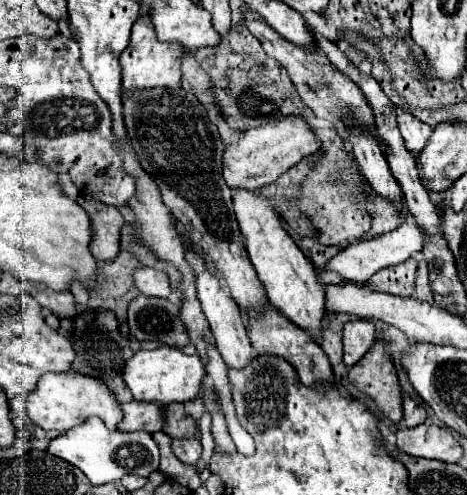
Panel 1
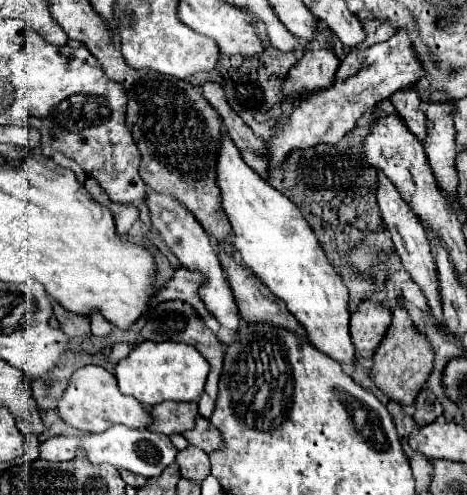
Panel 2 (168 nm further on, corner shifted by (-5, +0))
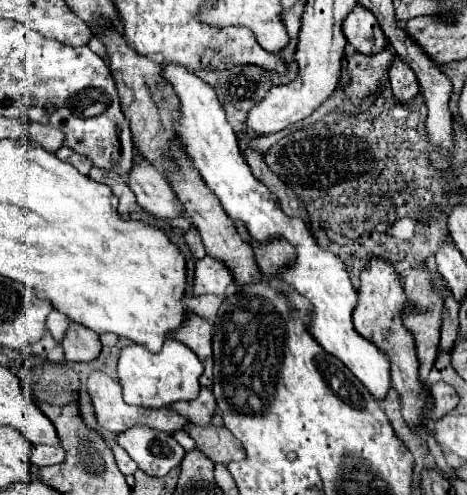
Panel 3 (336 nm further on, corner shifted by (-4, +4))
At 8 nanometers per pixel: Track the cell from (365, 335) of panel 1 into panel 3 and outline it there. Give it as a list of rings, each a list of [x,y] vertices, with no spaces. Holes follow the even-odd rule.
[[[372,259],[370,267],[360,273],[360,291],[358,305],[354,309],[354,329],[368,341],[384,351],[390,359],[392,385],[402,397],[402,415],[408,425],[418,423],[424,415],[424,407],[430,403],[426,399],[424,387],[418,383],[418,359],[414,349],[414,339],[408,329],[402,325],[400,311],[406,307],[406,295],[402,289],[400,277],[394,273],[394,267],[384,259]]]

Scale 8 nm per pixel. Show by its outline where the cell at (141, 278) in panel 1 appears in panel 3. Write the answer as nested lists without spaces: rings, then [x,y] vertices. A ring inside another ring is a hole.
[[[204,257],[196,261],[194,267],[194,297],[214,293],[214,295],[224,295],[226,287],[232,283],[232,273],[216,259]]]

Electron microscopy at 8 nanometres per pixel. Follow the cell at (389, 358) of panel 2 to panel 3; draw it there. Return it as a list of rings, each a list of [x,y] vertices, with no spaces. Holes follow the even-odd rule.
[[[416,267],[406,279],[404,279],[404,293],[408,297],[408,303],[410,307],[406,307],[402,311],[402,321],[404,325],[408,327],[408,331],[412,333],[414,337],[414,345],[416,345],[416,353],[418,353],[418,363],[420,363],[420,381],[424,383],[434,361],[436,361],[436,351],[438,351],[438,341],[440,341],[440,317],[442,317],[442,297],[436,295],[432,291],[432,285],[430,285],[430,277],[434,277],[440,273],[436,271],[430,271],[426,267]]]

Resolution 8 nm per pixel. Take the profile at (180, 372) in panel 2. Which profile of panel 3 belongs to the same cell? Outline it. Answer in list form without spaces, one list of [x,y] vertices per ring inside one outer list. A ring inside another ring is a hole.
[[[166,339],[162,349],[158,353],[148,351],[144,345],[134,343],[124,349],[120,349],[118,357],[118,381],[124,389],[124,401],[130,405],[140,405],[140,407],[168,407],[174,401],[182,399],[194,399],[198,397],[200,391],[200,379],[202,375],[202,363],[188,349],[184,343],[176,339]]]

